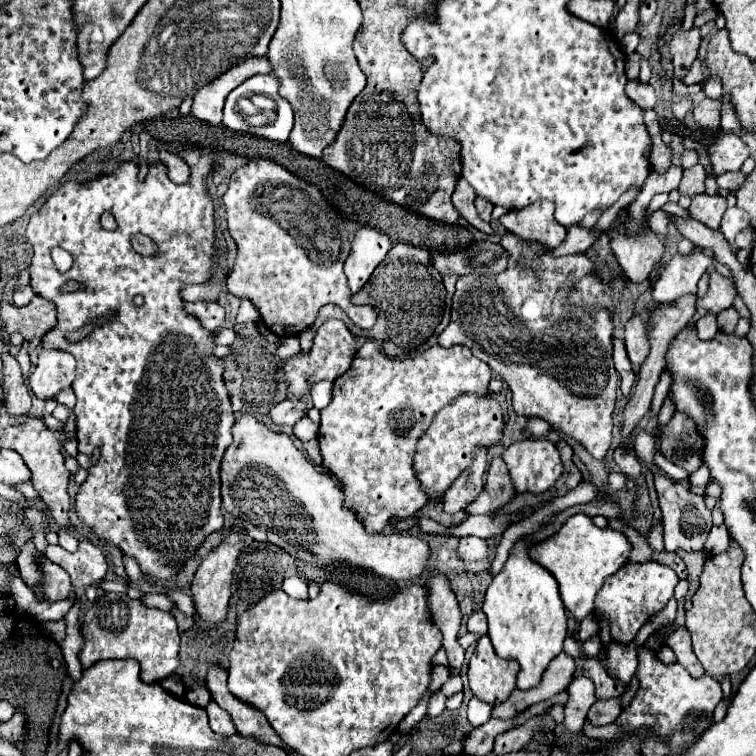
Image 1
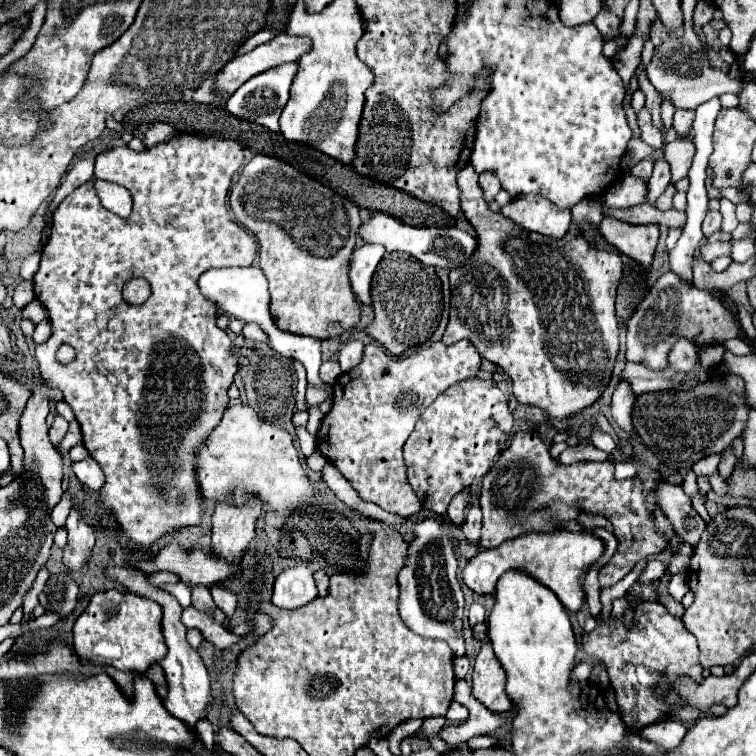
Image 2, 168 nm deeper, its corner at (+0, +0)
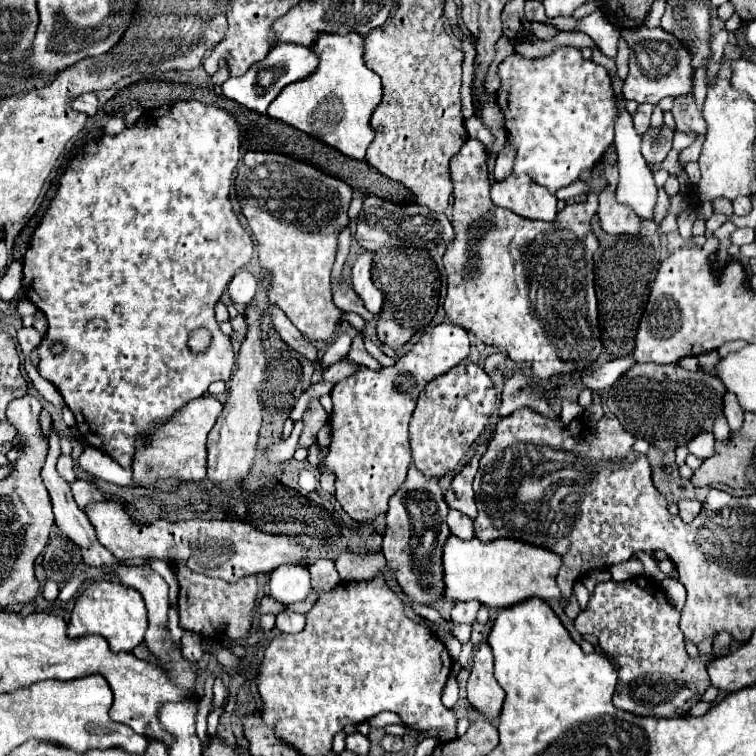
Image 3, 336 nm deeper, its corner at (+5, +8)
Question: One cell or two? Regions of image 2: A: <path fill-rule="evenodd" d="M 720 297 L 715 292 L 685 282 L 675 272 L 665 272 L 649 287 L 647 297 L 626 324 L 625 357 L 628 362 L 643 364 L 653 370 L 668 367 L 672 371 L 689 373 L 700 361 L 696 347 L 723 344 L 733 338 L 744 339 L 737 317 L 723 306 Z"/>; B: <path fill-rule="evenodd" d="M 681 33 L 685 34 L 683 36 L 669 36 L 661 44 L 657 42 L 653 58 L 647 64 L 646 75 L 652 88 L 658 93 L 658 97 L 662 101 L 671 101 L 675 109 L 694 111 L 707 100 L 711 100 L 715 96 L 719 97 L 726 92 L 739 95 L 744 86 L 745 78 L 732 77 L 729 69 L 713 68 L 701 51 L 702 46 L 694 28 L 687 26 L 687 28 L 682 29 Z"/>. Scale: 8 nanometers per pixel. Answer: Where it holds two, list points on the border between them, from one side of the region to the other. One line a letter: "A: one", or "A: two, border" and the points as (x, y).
A: two, border (696, 346), (685, 337), (678, 339), (667, 354), (668, 366)
B: one

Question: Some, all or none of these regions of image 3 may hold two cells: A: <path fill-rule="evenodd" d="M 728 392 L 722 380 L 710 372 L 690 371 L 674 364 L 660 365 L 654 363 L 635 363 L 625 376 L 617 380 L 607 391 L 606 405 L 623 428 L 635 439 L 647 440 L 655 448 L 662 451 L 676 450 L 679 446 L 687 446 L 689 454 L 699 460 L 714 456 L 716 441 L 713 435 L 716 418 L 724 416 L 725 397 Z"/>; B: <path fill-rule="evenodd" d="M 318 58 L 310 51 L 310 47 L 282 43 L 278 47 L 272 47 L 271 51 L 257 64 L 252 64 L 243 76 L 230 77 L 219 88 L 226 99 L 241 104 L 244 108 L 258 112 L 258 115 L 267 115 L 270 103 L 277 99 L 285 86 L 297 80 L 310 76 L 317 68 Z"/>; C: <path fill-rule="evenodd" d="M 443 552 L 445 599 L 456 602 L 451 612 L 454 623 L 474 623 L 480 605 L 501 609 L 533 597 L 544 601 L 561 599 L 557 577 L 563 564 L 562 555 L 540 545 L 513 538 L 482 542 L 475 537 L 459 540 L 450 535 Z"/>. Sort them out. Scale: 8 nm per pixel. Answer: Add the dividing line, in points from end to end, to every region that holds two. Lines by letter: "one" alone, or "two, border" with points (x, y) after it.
A: two, border (712, 432), (700, 431), (687, 445)
B: one
C: two, border (456, 603), (458, 601), (476, 599), (481, 604)

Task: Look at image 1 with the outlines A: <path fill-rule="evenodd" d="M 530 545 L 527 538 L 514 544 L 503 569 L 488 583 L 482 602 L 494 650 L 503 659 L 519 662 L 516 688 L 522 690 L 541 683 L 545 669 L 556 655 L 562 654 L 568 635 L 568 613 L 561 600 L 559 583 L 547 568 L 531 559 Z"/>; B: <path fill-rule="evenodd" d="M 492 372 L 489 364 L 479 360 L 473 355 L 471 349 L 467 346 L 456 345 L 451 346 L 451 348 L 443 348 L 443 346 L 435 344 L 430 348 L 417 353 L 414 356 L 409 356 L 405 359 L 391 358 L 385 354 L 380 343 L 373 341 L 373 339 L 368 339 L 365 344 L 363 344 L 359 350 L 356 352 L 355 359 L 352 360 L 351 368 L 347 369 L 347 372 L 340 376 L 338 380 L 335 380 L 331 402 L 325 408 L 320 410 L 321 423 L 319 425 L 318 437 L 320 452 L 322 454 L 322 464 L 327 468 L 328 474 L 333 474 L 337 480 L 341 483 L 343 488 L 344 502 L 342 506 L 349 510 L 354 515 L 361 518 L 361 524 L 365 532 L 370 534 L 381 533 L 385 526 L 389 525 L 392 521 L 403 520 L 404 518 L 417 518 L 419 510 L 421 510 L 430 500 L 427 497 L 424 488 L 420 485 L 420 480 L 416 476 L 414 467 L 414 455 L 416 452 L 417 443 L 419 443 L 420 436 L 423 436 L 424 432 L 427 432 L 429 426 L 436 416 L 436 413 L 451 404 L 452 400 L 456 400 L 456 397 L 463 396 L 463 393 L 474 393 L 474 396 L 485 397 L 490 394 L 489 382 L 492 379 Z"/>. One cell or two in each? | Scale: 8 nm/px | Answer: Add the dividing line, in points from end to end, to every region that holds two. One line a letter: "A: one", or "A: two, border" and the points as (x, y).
A: one
B: one

